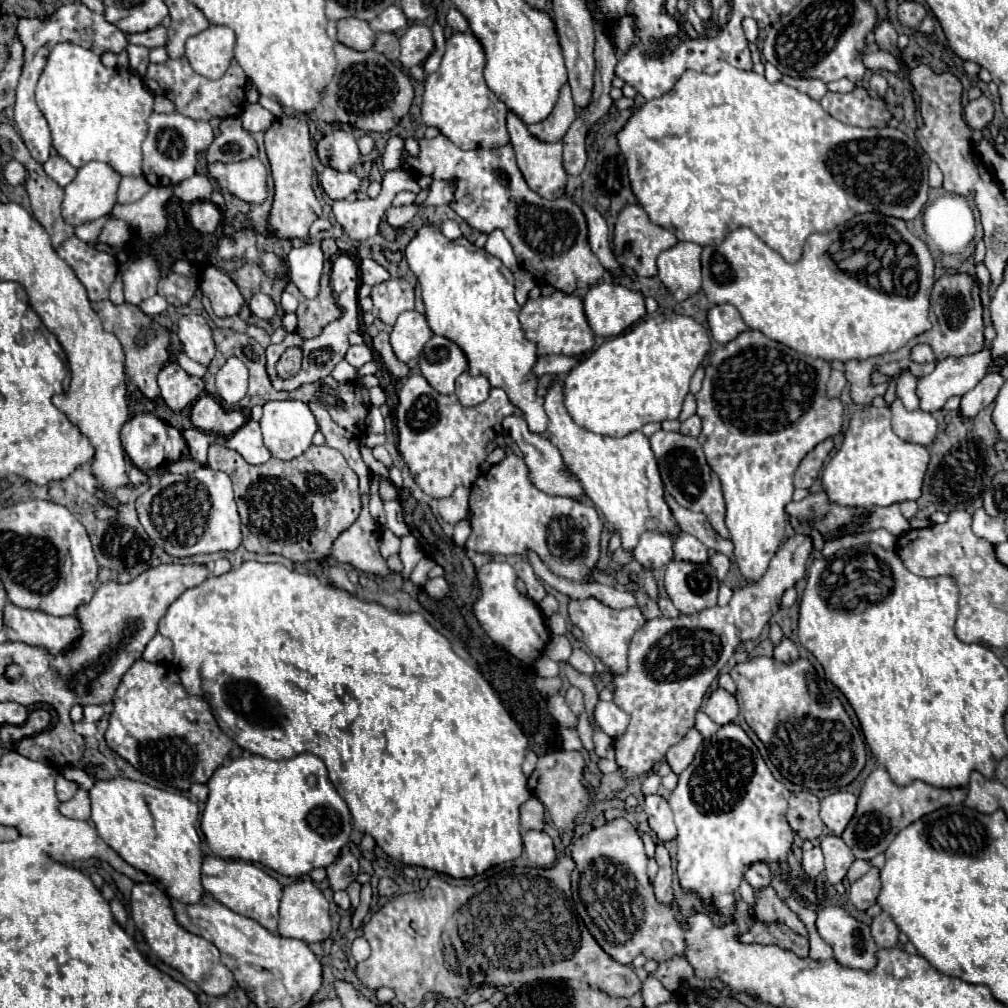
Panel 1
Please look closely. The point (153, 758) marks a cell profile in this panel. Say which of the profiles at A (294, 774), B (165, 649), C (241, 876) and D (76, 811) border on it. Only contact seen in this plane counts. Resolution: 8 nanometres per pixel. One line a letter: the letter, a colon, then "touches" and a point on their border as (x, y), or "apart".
A: touches (214, 771)
B: touches (153, 662)
C: apart
D: apart

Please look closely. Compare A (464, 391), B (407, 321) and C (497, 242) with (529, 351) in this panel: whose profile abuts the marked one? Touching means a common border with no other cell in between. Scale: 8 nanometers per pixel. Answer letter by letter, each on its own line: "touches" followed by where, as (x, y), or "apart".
A: touches (481, 374)
B: touches (428, 324)
C: touches (499, 259)

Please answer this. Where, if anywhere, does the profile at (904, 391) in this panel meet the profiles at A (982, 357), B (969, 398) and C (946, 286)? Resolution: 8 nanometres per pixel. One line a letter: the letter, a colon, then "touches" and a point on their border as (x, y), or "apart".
A: touches (917, 394)
B: apart
C: touches (913, 373)

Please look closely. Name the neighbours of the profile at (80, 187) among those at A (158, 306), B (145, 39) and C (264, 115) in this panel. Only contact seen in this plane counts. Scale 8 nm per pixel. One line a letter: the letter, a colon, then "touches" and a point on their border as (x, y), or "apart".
A: apart
B: apart
C: apart

